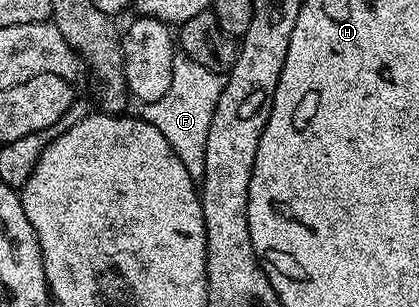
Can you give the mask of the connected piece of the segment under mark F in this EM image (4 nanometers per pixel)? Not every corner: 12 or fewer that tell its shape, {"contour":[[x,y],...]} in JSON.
{"contour":[[182,53],[164,97],[142,118],[190,177],[206,169],[206,137],[224,79]]}

